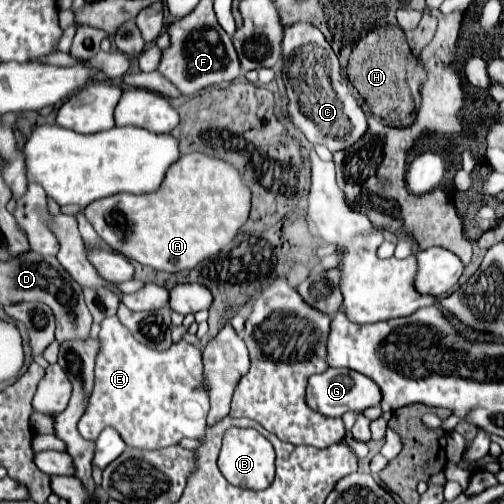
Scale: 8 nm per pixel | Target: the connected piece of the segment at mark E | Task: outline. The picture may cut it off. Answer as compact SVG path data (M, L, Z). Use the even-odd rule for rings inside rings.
M116 316L106 318L102 322L102 330L98 338L100 338L100 352L96 358L94 394L78 424L78 430L86 440L96 440L106 426L114 426L130 448L144 448L144 450L166 448L166 446L178 444L184 438L200 440L204 436L206 414L210 404L208 404L206 392L202 392L202 386L200 386L202 356L194 344L180 340L180 342L174 342L166 352L146 348L144 344L132 338L132 334L120 324Z

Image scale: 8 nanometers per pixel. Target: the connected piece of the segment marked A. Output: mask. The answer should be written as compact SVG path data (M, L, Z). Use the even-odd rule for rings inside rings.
M192 152L184 154L170 166L160 190L150 194L114 194L96 200L84 208L84 216L94 226L98 236L122 256L160 272L182 272L198 266L202 260L206 260L206 256L214 256L214 252L220 252L226 248L226 244L234 242L234 236L238 236L238 230L250 218L250 208L252 192L238 168L220 158Z

